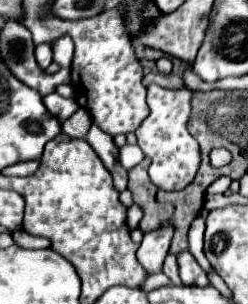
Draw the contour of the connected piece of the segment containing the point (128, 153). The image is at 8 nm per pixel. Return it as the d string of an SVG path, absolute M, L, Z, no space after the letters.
M125 144L125 146L119 150L119 162L123 164L125 170L135 168L141 160L143 160L143 152L141 152L141 148L139 148L137 144L135 144L135 146Z

